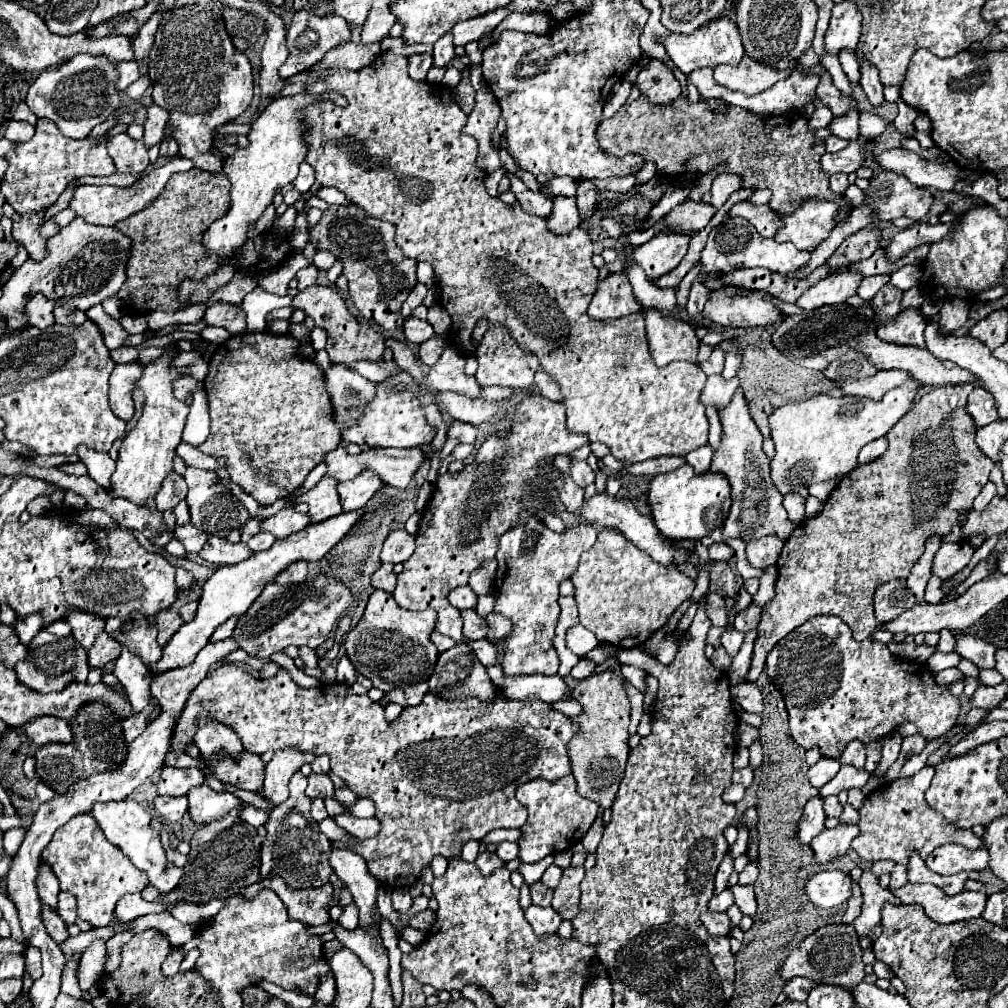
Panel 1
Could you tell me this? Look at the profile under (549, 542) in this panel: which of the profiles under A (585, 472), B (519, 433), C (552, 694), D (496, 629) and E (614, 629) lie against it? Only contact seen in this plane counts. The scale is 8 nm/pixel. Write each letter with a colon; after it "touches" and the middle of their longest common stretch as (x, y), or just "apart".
A: apart
B: touches (504, 534)
C: touches (523, 675)
D: touches (506, 620)
E: touches (582, 553)

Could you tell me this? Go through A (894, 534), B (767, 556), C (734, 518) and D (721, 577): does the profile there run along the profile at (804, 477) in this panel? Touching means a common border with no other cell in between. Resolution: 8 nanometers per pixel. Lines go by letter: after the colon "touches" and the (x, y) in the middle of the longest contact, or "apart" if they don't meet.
A: touches (901, 417)
B: apart
C: touches (772, 480)
D: apart

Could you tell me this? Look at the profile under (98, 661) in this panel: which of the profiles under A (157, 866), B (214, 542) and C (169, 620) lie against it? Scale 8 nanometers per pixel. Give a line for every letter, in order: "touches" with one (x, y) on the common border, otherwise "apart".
A: apart
B: apart
C: apart

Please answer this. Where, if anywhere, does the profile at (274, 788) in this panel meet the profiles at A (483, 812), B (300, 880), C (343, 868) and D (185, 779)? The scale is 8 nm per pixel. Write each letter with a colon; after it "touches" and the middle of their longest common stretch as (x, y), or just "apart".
A: touches (296, 750)
B: touches (288, 789)
C: apart
D: apart

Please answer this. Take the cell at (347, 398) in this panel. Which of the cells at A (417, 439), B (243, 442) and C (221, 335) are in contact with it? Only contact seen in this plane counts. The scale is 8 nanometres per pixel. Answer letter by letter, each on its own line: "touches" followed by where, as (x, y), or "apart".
A: touches (362, 409)
B: touches (330, 402)
C: apart

